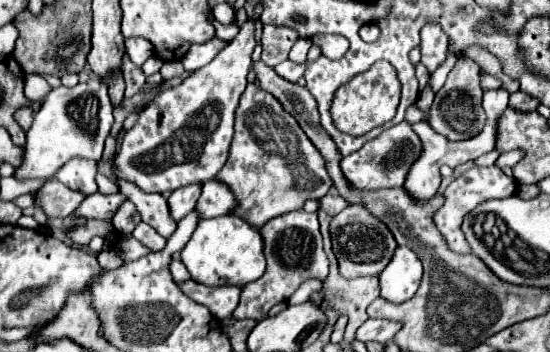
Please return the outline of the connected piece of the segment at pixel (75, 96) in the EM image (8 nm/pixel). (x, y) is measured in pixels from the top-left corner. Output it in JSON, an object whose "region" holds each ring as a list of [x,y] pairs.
{"region":[[[96,78],[80,82],[74,88],[58,86],[48,92],[42,108],[34,114],[32,128],[26,134],[24,144],[24,164],[16,170],[16,178],[52,178],[54,172],[74,156],[84,156],[90,160],[100,160],[104,150],[104,140],[108,138],[114,116],[112,102],[108,98],[106,82]]]}

